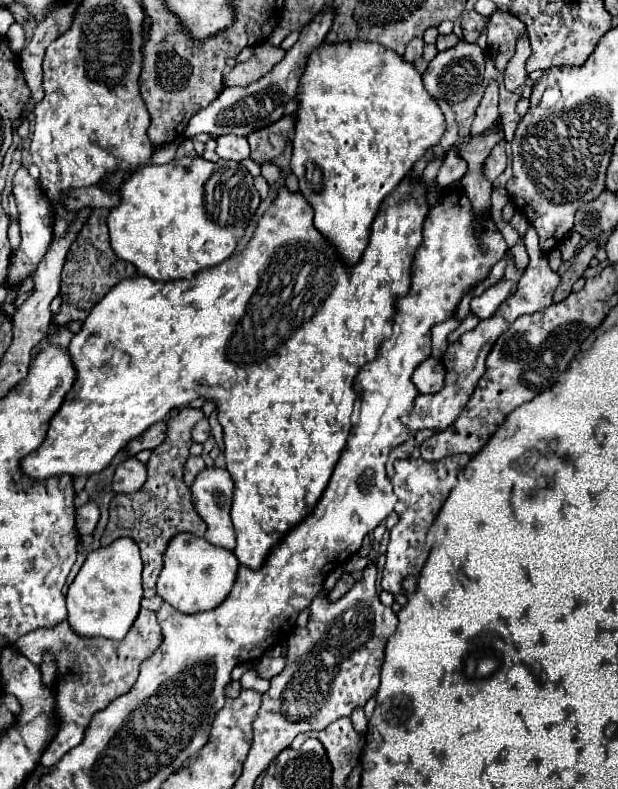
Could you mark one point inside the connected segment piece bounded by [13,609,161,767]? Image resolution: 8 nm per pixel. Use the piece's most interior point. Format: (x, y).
(91, 672)

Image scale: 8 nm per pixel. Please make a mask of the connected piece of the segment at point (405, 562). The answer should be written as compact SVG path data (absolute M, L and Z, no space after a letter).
M451 455L447 459L439 461L423 461L423 459L405 459L395 461L395 475L391 477L393 491L397 495L395 513L399 515L397 525L389 533L389 545L387 545L387 563L383 569L381 587L385 591L391 591L393 595L401 593L401 581L407 575L417 577L423 569L423 563L429 555L429 543L427 543L427 531L431 523L435 521L441 505L445 503L451 487L457 481L457 471L463 469L469 463L469 455Z

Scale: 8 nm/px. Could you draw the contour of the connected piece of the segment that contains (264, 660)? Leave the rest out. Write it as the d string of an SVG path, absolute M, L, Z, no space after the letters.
M263 655L263 657L259 657L259 659L253 661L253 669L257 671L257 675L259 675L261 679L271 679L271 677L275 677L277 673L283 671L283 665L285 665L285 657L271 659L271 657Z

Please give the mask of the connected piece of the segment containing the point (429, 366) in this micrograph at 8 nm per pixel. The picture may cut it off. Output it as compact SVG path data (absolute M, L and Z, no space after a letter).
M425 359L411 377L419 393L437 393L443 385L443 363L439 359Z

